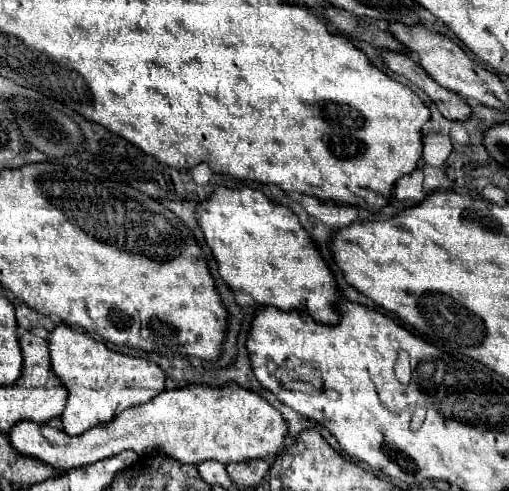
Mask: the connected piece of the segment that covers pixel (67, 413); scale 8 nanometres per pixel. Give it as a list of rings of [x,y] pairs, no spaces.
[[[59,324],[51,332],[49,350],[53,372],[69,390],[69,400],[61,420],[65,432],[71,436],[109,424],[125,408],[141,406],[165,390],[167,376],[155,362],[113,352],[103,342],[93,340],[89,334],[77,332],[65,324]]]

